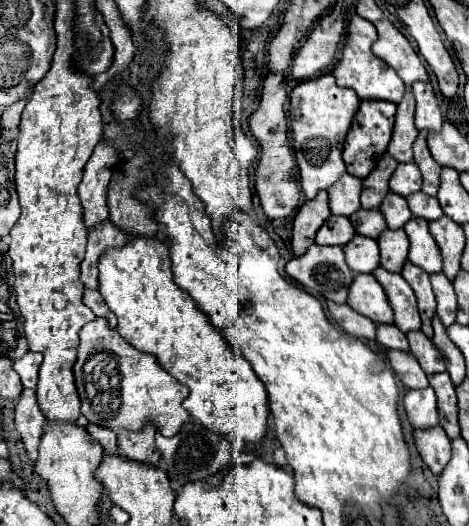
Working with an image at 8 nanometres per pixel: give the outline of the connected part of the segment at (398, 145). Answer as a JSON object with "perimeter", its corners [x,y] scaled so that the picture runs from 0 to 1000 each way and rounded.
{"perimeter":[[[864,162],[864,181],[859,181],[855,196],[846,196],[838,260],[825,276],[825,291],[838,295],[851,310],[868,310],[881,302],[876,279],[889,260],[881,219],[885,219],[885,184],[876,177],[876,162]]]}

